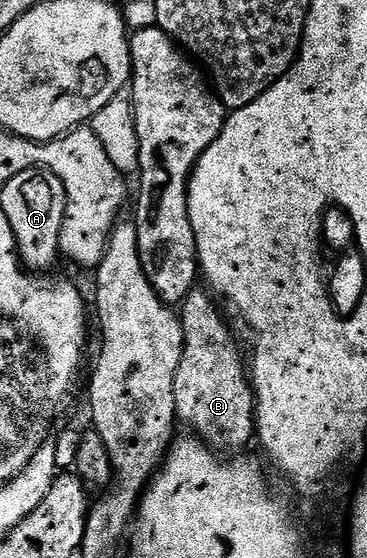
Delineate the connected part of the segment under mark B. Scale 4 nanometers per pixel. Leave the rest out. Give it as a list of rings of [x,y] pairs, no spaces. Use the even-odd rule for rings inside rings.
[[[203,288],[192,290],[181,303],[183,351],[173,380],[175,417],[212,450],[239,452],[242,446],[253,442],[255,395],[245,369],[244,355],[243,358],[239,355],[234,336],[227,334],[224,315],[211,312],[214,306],[212,295]]]

